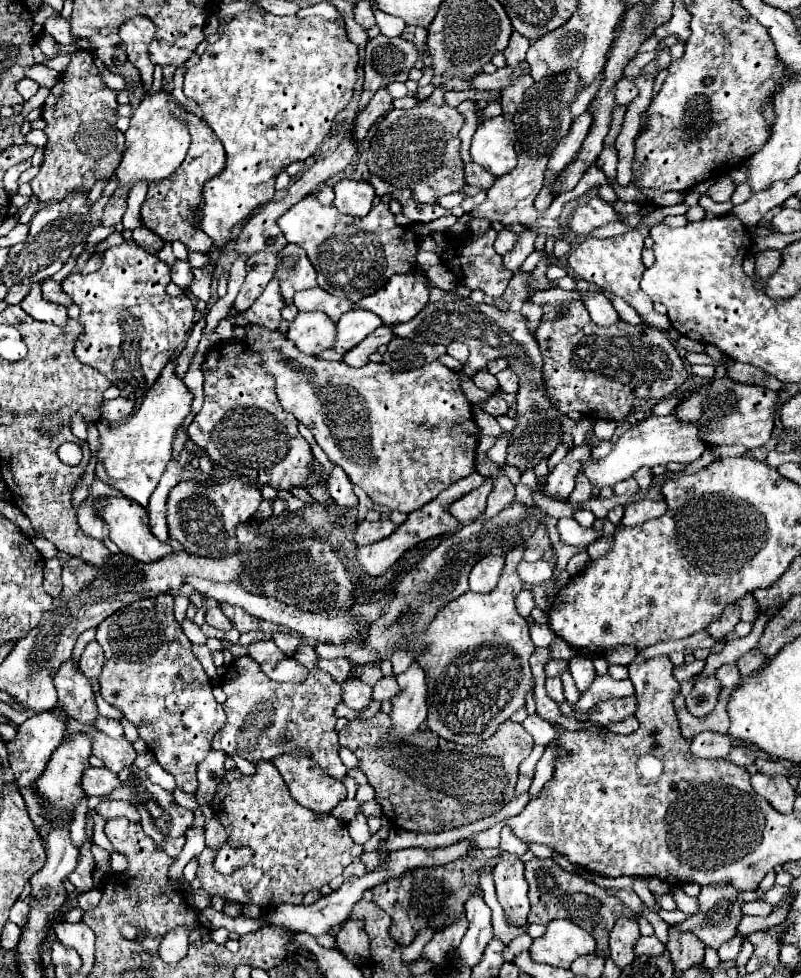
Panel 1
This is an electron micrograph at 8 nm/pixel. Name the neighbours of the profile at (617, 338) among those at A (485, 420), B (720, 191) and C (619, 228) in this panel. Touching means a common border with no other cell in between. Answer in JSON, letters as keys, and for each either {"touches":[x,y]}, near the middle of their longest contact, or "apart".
{"A":"apart","B":"apart","C":"apart"}

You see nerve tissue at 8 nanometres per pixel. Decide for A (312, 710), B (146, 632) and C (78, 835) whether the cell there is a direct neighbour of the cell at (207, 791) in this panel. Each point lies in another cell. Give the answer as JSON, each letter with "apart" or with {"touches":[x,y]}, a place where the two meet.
{"A":{"touches":[220,751]},"B":{"touches":[196,771]},"C":"apart"}

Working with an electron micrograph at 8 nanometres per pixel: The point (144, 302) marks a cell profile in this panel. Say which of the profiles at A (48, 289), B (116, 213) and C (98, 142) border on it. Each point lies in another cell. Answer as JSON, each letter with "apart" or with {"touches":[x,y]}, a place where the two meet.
{"A":{"touches":[66,293]},"B":"apart","C":"apart"}

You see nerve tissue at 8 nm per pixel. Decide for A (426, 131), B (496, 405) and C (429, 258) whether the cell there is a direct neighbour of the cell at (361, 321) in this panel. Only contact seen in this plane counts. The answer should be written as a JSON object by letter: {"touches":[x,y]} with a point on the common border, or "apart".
{"A":"apart","B":"apart","C":"apart"}

